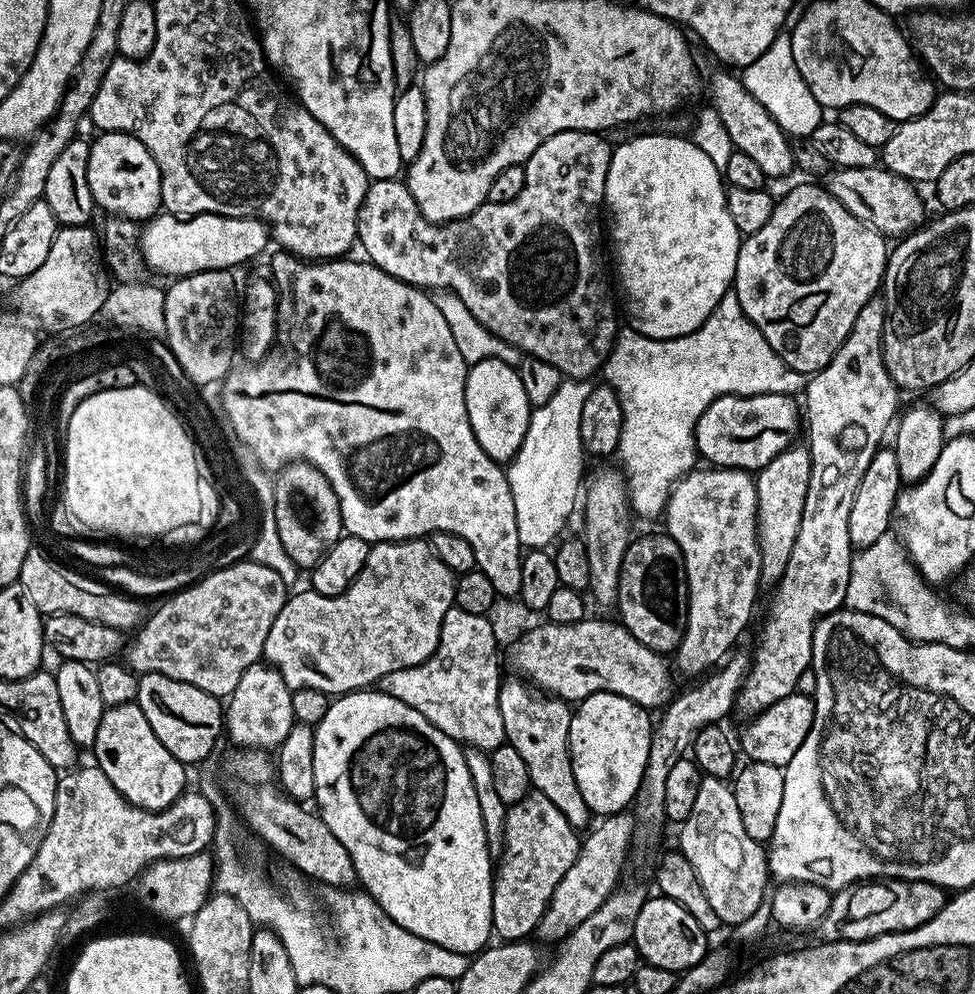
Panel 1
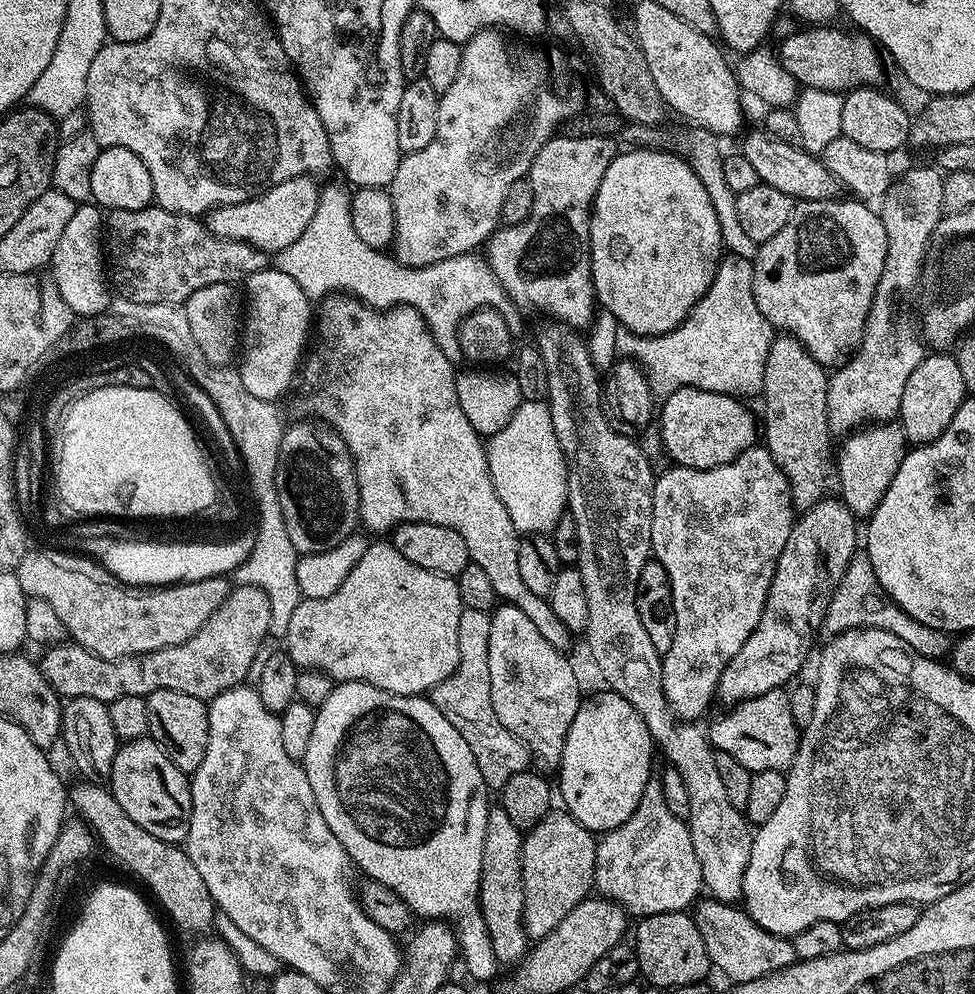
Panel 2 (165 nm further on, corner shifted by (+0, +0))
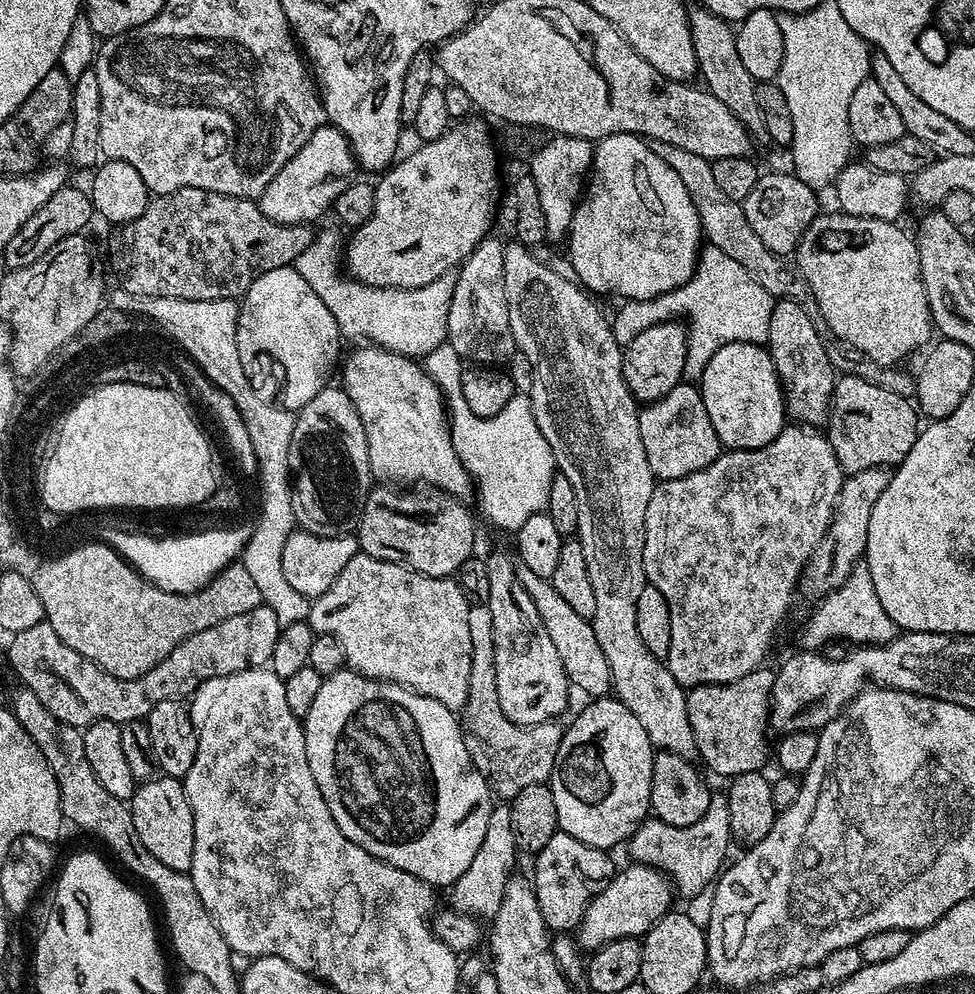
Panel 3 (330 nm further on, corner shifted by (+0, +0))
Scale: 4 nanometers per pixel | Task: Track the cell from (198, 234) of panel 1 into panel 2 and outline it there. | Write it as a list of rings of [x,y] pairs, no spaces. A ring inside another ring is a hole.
[[[311,175],[290,178],[246,202],[211,209],[206,216],[207,226],[215,236],[246,242],[269,254],[281,252],[310,226],[310,218],[314,218],[314,210],[318,210],[321,185],[312,180],[315,179]]]

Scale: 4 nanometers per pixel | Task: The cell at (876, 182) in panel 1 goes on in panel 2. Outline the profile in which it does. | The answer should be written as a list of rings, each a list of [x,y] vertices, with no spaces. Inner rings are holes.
[[[769,132],[743,133],[744,141],[738,144],[738,151],[754,166],[761,184],[774,186],[774,190],[782,190],[782,194],[790,194],[793,201],[801,200],[834,200],[841,195],[840,183],[826,170],[823,159],[819,155],[807,152],[804,147],[786,142],[778,142]]]

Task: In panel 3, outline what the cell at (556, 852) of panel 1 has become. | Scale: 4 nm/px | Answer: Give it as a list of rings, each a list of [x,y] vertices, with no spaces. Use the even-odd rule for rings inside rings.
[[[559,830],[554,834],[554,838],[550,838],[550,842],[546,842],[546,846],[542,846],[540,852],[535,853],[536,865],[533,866],[532,872],[530,871],[530,879],[538,898],[538,910],[542,910],[542,918],[549,933],[568,934],[579,929],[592,899],[612,881],[614,867],[612,868],[612,860],[608,856],[611,855],[605,849],[586,846],[586,842],[578,842],[578,838]]]

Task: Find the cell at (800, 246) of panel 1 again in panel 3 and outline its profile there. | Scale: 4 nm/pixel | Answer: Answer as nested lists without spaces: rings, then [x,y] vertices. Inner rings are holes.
[[[839,210],[821,211],[814,222],[806,226],[806,234],[802,234],[794,253],[795,267],[802,278],[806,278],[818,302],[823,327],[829,328],[842,342],[854,346],[861,357],[885,366],[899,365],[907,352],[916,352],[920,347],[923,349],[934,336],[930,306],[922,286],[918,246],[900,226],[890,220],[858,218]]]

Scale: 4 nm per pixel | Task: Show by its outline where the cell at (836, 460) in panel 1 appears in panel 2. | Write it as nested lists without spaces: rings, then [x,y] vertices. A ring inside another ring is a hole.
[[[935,166],[908,168],[893,179],[887,194],[879,201],[880,221],[882,226],[886,226],[888,239],[886,266],[856,355],[847,364],[837,367],[828,381],[826,406],[828,425],[833,433],[851,434],[869,424],[895,421],[900,415],[906,382],[910,374],[914,374],[914,366],[925,358],[926,344],[921,329],[903,304],[907,302],[908,295],[922,284],[928,243],[944,212],[944,178],[945,173]]]

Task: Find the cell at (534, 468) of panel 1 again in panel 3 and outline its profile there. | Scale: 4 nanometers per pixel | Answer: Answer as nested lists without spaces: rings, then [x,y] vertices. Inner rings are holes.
[[[440,344],[438,350],[423,357],[422,367],[444,394],[454,450],[472,475],[478,496],[480,492],[480,508],[485,518],[494,527],[515,534],[526,518],[534,518],[534,514],[547,509],[550,482],[558,475],[550,442],[542,438],[542,430],[538,430],[538,422],[534,422],[532,400],[526,394],[517,394],[502,406],[502,410],[498,410],[498,414],[482,418],[474,414],[474,410],[466,406],[466,398],[462,398],[462,361],[451,344]]]

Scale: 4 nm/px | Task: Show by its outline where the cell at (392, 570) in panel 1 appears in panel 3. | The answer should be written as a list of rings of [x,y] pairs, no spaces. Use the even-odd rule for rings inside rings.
[[[359,551],[342,574],[334,578],[334,586],[326,594],[315,597],[308,606],[307,623],[318,636],[329,636],[342,646],[344,663],[351,671],[367,676],[369,680],[382,680],[399,684],[411,692],[442,702],[453,710],[463,709],[470,686],[470,601],[462,594],[455,579],[427,576],[405,564],[370,558]]]

